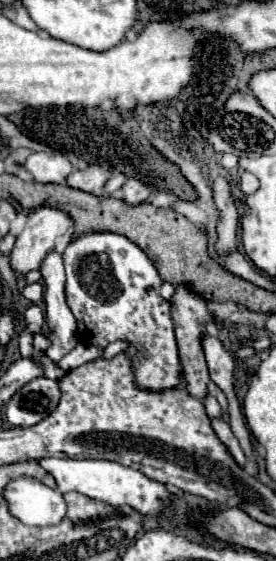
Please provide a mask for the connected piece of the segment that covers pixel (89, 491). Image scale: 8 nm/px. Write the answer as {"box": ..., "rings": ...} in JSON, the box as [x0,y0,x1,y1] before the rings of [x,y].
{"box":[38,458,170,514],"rings":[[[42,458],[38,460],[42,468],[46,468],[58,484],[60,492],[76,490],[88,498],[102,500],[110,506],[132,506],[140,514],[160,514],[162,504],[168,500],[170,492],[166,490],[164,484],[146,478],[142,472],[126,468],[118,462],[108,462],[108,460],[70,460],[70,458]]]}

